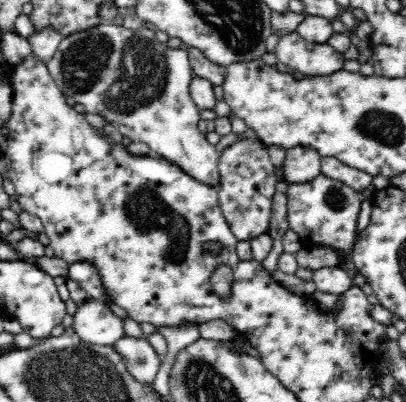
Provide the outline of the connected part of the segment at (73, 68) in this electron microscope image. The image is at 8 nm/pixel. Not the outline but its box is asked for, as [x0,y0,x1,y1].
[47,22,220,190]

